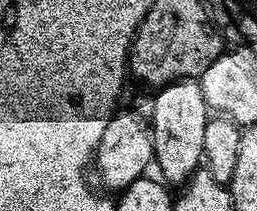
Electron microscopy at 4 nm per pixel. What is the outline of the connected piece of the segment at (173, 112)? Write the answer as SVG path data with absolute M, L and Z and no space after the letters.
M193 78L162 85L154 97L155 109L150 120L154 161L160 177L170 185L179 186L198 171L204 159L203 139L209 109L198 81Z

